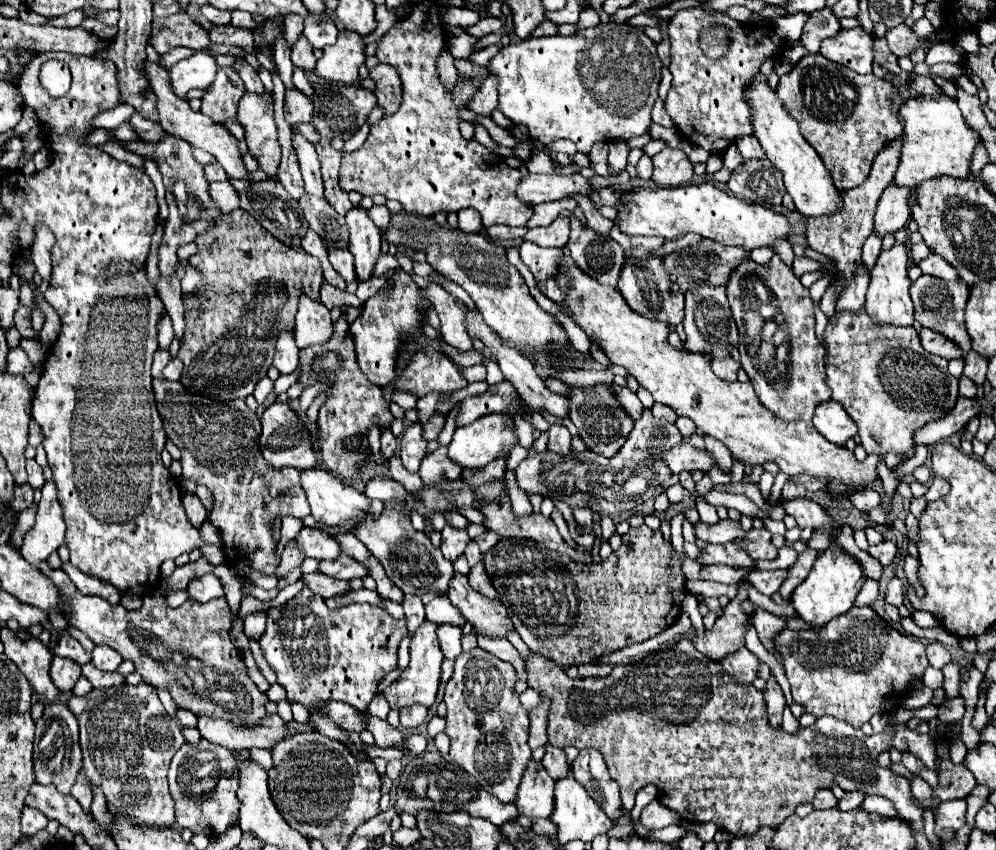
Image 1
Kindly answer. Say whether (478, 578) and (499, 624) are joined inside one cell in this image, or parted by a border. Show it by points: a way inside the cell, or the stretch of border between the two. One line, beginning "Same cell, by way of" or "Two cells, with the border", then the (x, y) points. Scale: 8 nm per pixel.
Two cells, with the border (468, 577), (469, 584), (474, 589), (476, 589), (477, 592), (480, 592), (483, 596), (486, 596), (491, 600), (499, 599)

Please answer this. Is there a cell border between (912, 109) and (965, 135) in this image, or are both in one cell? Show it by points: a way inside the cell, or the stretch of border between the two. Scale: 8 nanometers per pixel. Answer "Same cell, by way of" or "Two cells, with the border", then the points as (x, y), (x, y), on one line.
Same cell, by way of (931, 127), (958, 129)

